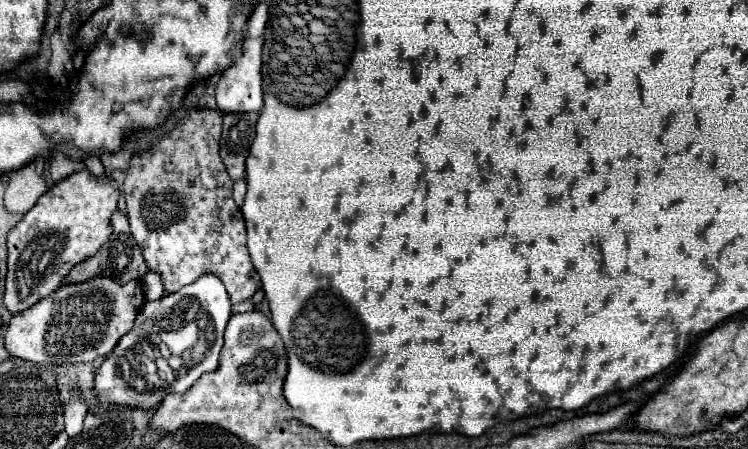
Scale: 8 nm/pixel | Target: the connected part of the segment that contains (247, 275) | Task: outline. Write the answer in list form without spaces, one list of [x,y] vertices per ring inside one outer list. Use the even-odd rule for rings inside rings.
[[[191,110],[189,116],[185,116],[149,152],[133,156],[131,168],[123,184],[123,192],[127,198],[127,218],[131,234],[137,246],[141,248],[149,270],[155,270],[163,276],[165,292],[177,292],[201,274],[211,272],[221,278],[231,302],[237,304],[251,298],[253,292],[261,286],[261,280],[247,252],[245,222],[241,210],[237,208],[231,196],[233,180],[219,156],[221,120],[223,114],[217,110]]]

